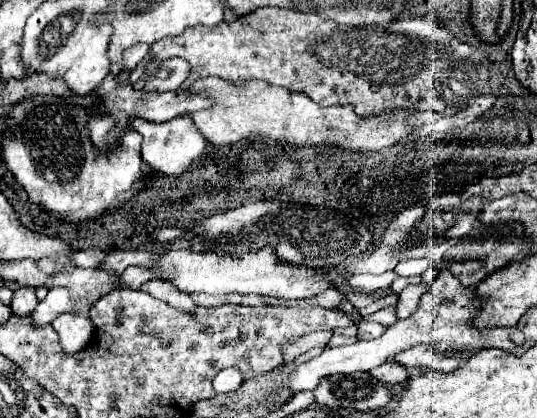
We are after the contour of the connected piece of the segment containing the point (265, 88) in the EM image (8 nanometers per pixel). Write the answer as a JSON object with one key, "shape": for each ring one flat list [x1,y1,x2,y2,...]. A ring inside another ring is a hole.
{"shape":[[205,77,201,81,195,81,189,89,189,93,207,93,213,99,213,107,195,111,189,117,193,119,195,127,199,133,205,137,207,143,215,147,233,147,237,143,249,143,249,141,279,141,279,143,289,143,297,147,343,147,347,151,379,151,383,147,395,145,401,137,409,133,409,127,405,125,405,117,415,113,415,111,393,111,381,117,371,117,371,119,361,119,353,113,353,107,321,107,303,93,289,93,287,89,277,89,271,85,265,85,261,81,249,81,249,85,229,85,227,81,221,81,219,77],[389,119,395,119,395,123,387,123]]}

